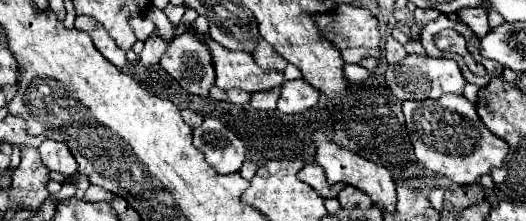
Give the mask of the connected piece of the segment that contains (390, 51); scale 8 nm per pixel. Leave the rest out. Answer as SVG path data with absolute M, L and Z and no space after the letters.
M392 35L384 39L384 57L386 57L388 63L398 63L398 61L402 61L406 57L404 47Z

